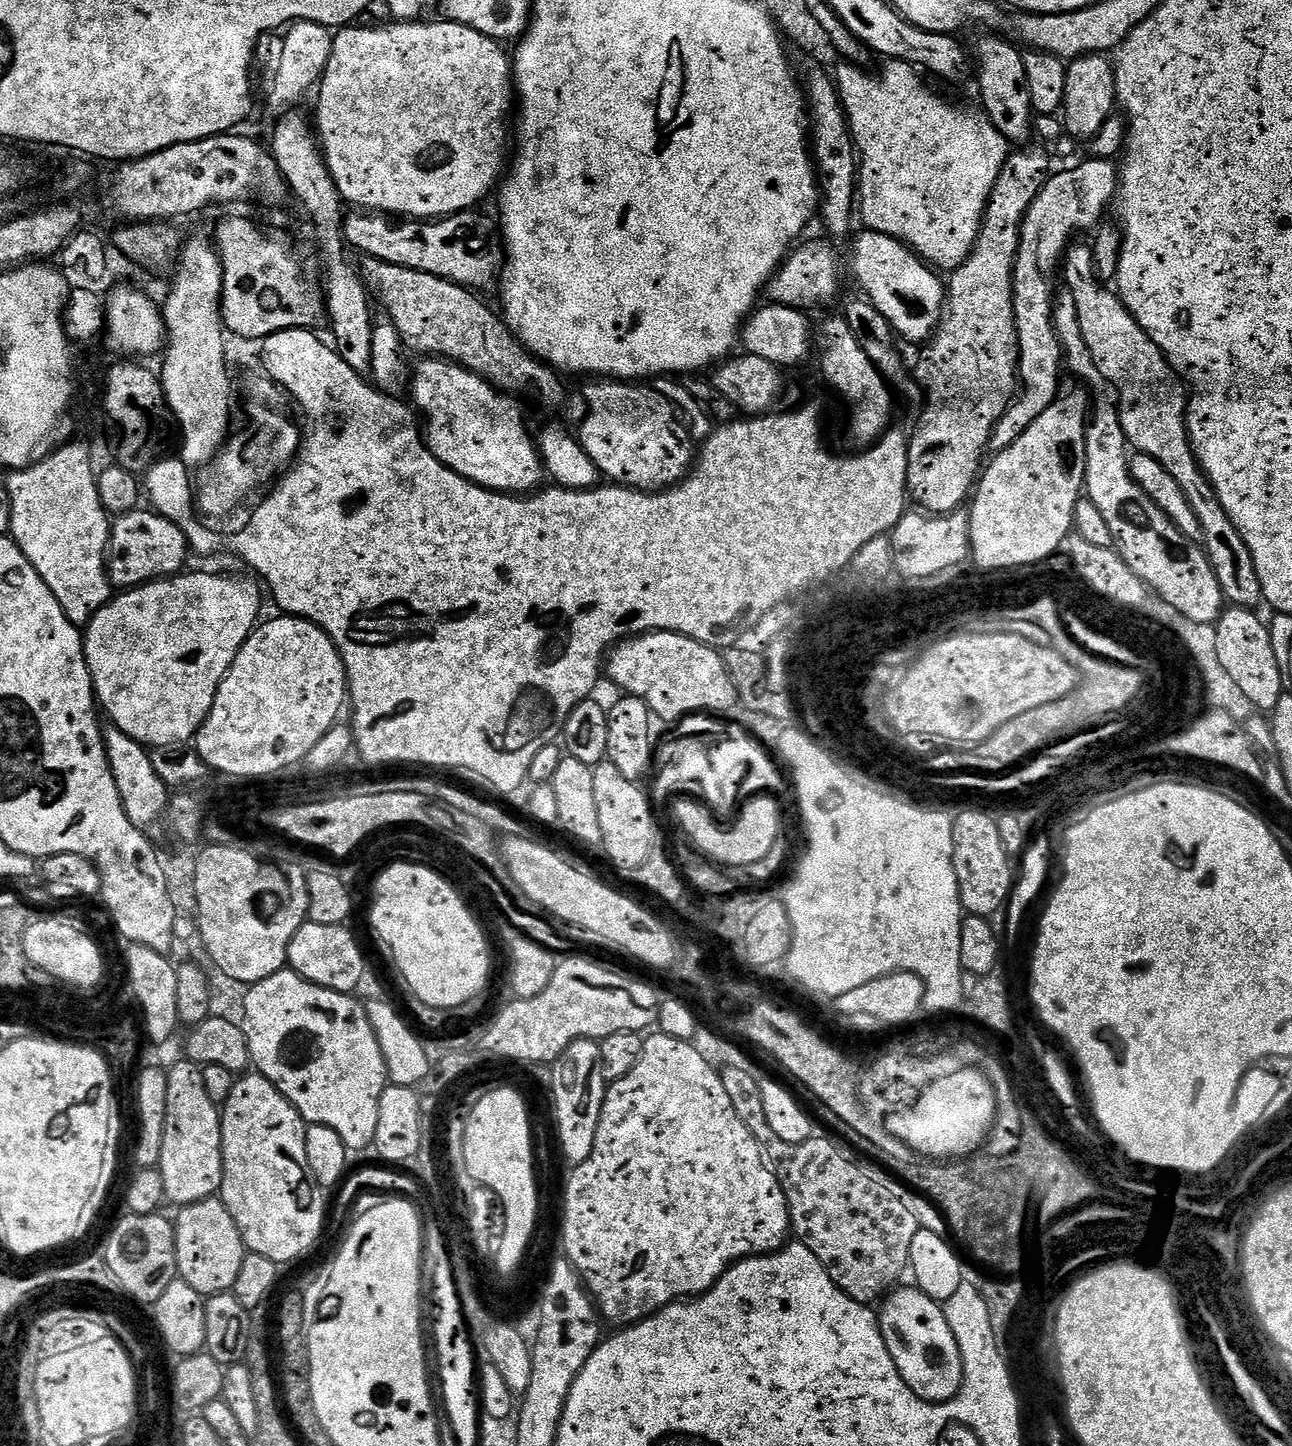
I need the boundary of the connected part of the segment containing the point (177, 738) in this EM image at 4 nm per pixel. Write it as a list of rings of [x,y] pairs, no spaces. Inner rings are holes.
[[[185,570],[179,576],[168,576],[164,580],[151,580],[150,583],[142,584],[139,588],[121,591],[119,595],[108,601],[105,608],[98,610],[98,614],[87,624],[86,631],[83,633],[84,657],[92,675],[92,687],[96,693],[99,707],[107,719],[108,716],[112,719],[109,721],[115,728],[122,730],[127,736],[152,750],[163,750],[174,744],[188,744],[195,737],[214,706],[214,698],[218,694],[220,684],[224,681],[224,675],[230,670],[238,650],[242,650],[242,646],[248,641],[253,628],[257,627],[258,621],[261,619],[261,585],[255,579],[252,580],[247,580],[244,576],[215,576],[212,572]]]

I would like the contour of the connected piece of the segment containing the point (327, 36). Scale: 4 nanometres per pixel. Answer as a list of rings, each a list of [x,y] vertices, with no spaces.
[[[309,20],[293,23],[283,33],[284,41],[280,44],[280,57],[276,65],[268,64],[262,72],[262,82],[258,84],[268,100],[268,108],[276,114],[283,114],[297,107],[299,100],[308,91],[319,85],[326,66],[330,62],[330,50],[332,49],[333,33],[323,28],[321,24],[315,24]]]

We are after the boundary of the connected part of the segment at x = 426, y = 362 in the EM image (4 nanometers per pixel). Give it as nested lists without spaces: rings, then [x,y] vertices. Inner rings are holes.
[[[424,358],[419,363],[410,376],[410,392],[412,388],[419,415],[428,419],[426,443],[434,458],[492,492],[535,493],[541,487],[540,479],[545,479],[546,469],[540,462],[534,436],[528,433],[524,416],[512,401],[515,399],[451,360]]]

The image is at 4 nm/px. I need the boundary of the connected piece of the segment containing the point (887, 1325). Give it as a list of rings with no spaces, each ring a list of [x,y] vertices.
[[[915,1286],[899,1288],[883,1301],[884,1309],[878,1312],[886,1350],[890,1358],[894,1358],[902,1382],[910,1386],[917,1398],[927,1404],[945,1404],[953,1400],[964,1385],[964,1363],[954,1330],[950,1330],[950,1322],[946,1322],[943,1307],[937,1301]]]

